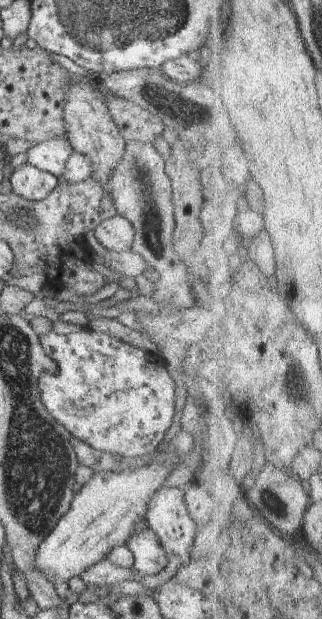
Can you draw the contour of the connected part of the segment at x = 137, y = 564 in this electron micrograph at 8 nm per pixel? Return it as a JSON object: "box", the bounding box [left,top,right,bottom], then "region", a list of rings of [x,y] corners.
{"box":[126,527,168,574],"region":[[[149,527],[142,528],[126,542],[126,546],[134,555],[132,568],[140,574],[156,574],[164,572],[168,566],[168,557],[156,533]]]}

